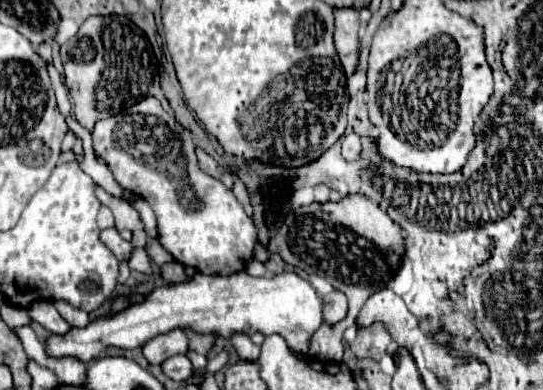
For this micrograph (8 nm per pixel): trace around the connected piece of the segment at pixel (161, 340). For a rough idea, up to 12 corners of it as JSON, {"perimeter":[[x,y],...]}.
{"perimeter":[[179,327],[143,345],[151,365],[189,351],[187,331]]}

